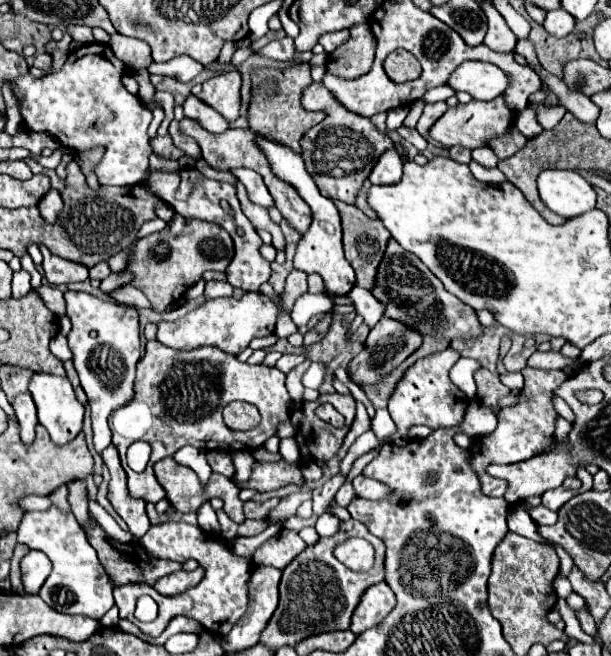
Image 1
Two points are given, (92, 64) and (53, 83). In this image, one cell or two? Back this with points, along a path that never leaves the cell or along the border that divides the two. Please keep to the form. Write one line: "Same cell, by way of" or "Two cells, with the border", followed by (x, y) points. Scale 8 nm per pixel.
Same cell, by way of (74, 73)

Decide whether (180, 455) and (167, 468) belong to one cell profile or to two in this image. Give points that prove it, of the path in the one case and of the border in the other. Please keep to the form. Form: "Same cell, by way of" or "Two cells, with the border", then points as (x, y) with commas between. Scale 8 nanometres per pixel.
Two cells, with the border (173, 457), (179, 464), (192, 468), (196, 472), (197, 476)

